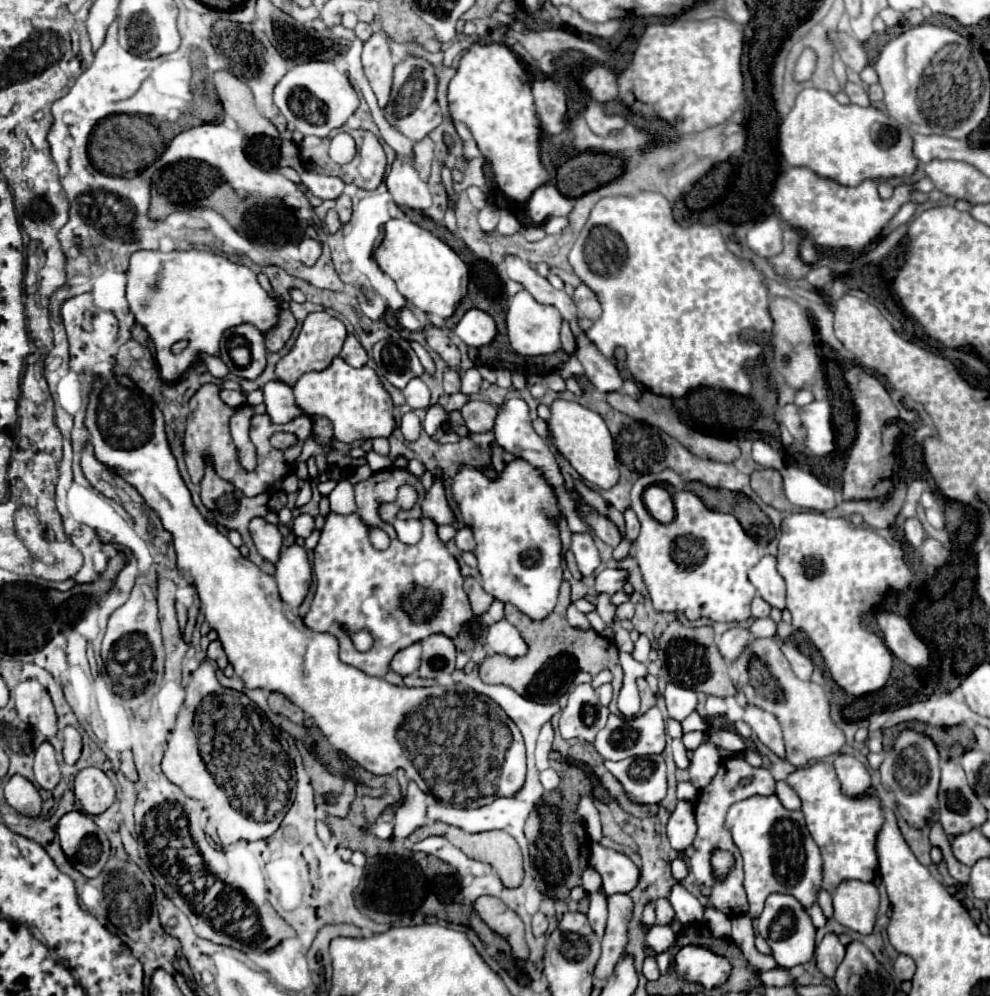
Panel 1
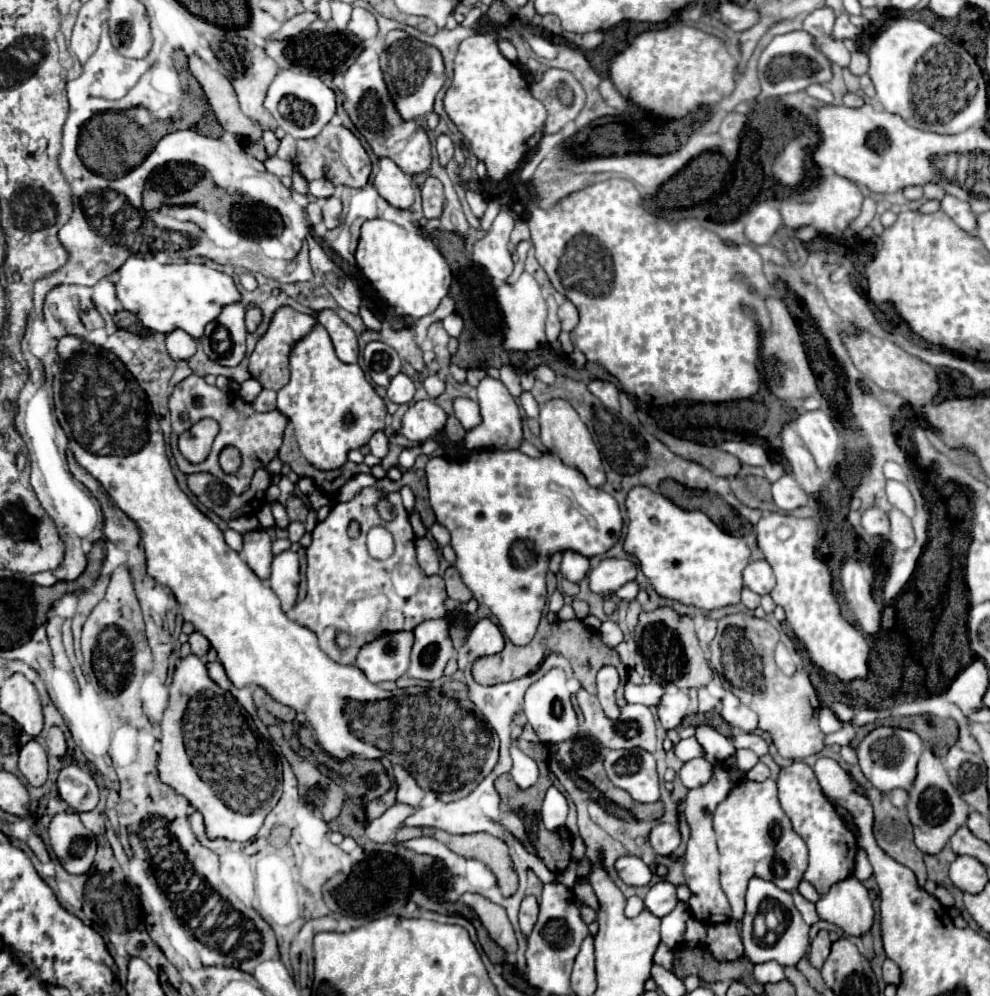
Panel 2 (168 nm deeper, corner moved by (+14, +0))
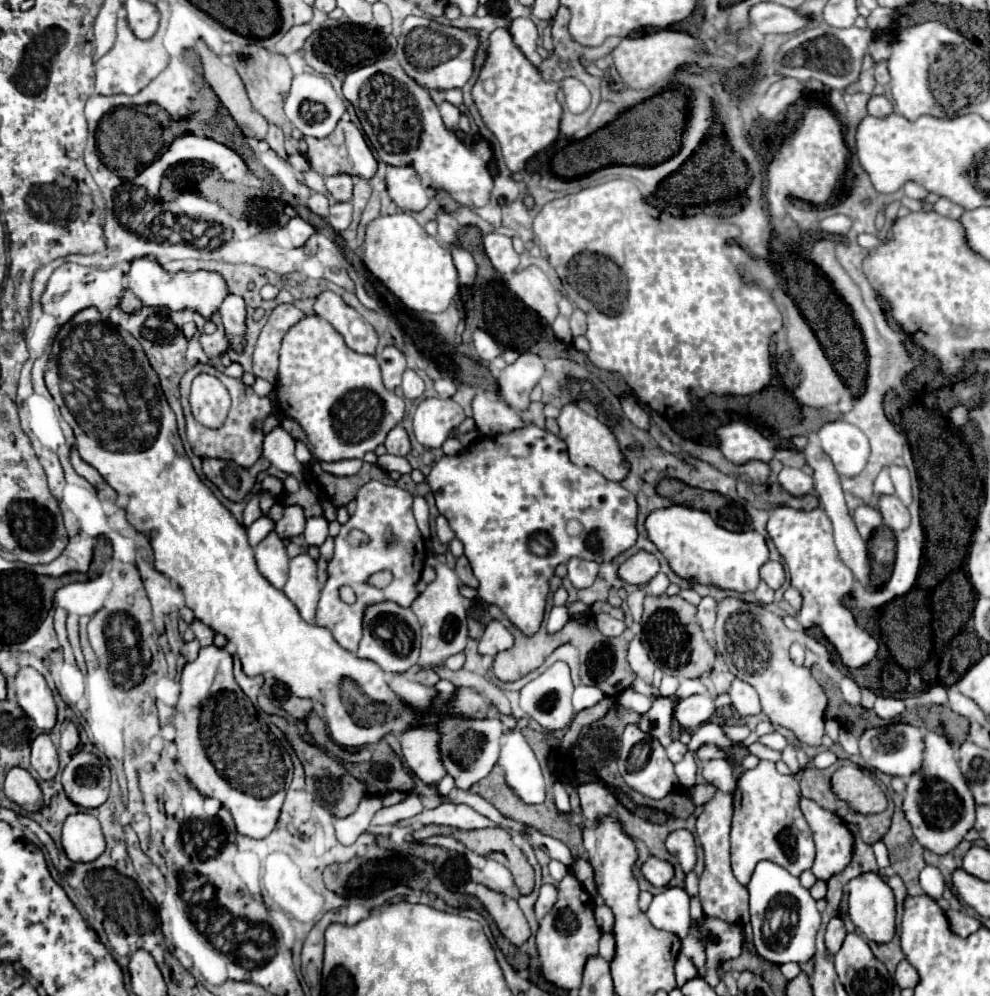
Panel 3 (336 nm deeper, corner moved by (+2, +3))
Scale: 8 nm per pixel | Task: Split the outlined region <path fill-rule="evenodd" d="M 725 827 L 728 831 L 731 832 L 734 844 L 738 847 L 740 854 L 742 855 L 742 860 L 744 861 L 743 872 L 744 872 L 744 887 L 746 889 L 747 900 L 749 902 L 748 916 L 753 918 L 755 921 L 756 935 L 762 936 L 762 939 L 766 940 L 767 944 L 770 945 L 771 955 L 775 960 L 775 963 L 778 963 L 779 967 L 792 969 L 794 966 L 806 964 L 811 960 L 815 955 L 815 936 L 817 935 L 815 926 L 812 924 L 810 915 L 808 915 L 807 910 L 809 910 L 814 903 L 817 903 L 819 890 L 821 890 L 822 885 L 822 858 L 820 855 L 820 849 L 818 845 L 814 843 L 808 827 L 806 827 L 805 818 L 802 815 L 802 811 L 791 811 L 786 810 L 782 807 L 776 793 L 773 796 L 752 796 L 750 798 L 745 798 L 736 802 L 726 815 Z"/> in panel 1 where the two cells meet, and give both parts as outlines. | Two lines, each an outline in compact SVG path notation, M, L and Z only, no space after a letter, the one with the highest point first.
M776 793L773 796L752 796L736 802L726 815L725 827L744 861L744 887L749 902L748 916L759 918L770 894L794 896L806 911L817 903L822 885L822 858L814 843L802 811L786 810Z
M773 893L767 897L759 918L755 920L756 935L762 936L770 945L771 955L779 967L792 969L794 966L806 964L815 955L815 926L810 915L800 902L789 894Z

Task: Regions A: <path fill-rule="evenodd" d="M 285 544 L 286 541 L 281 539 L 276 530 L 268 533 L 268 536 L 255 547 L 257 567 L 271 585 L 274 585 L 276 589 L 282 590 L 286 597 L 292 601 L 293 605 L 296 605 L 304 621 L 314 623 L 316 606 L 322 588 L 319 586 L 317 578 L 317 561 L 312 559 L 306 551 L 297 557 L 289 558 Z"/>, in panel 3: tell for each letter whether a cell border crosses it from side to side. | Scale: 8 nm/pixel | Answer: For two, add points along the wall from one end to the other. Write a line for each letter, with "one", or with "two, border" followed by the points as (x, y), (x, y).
A: two, border (289, 558), (286, 580), (282, 589)

